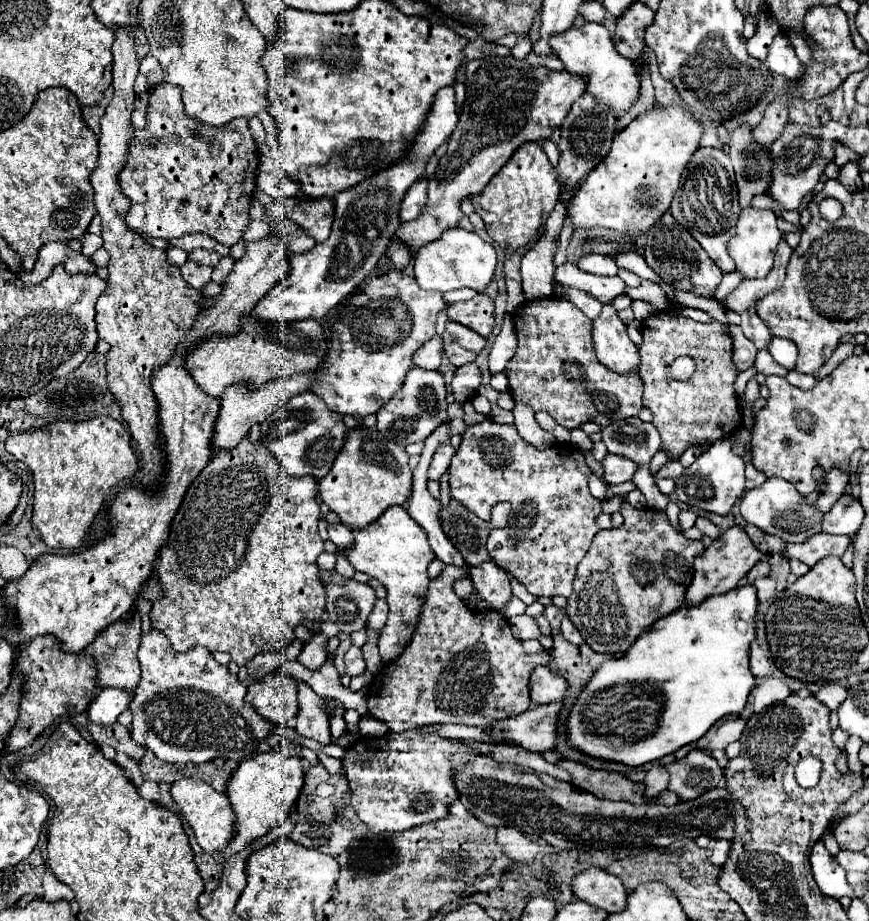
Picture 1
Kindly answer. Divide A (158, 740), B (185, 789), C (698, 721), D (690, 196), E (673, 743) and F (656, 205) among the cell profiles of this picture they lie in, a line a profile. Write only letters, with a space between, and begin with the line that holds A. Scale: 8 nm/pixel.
A
B
C E
D
F

